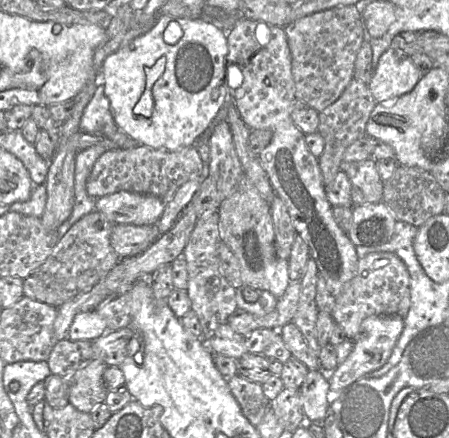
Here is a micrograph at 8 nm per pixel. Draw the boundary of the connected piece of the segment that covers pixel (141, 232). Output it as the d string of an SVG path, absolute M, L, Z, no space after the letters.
M114 224L110 241L118 256L124 259L142 253L159 236L156 224L142 226Z

